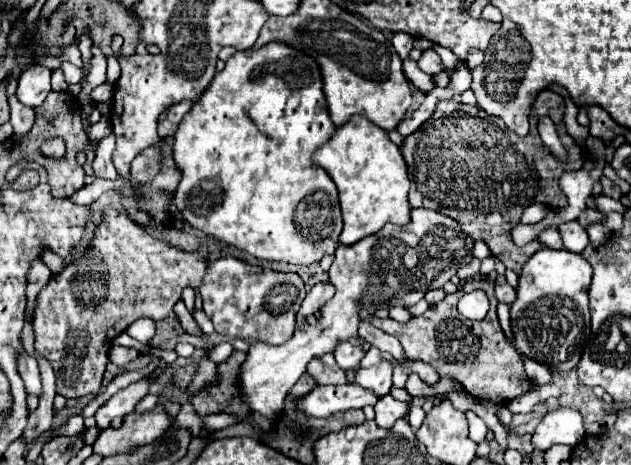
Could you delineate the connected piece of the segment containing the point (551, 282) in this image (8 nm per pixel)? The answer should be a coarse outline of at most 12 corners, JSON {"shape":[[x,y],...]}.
{"shape":[[543,247],[519,275],[515,347],[577,367],[591,333],[591,265]]}

